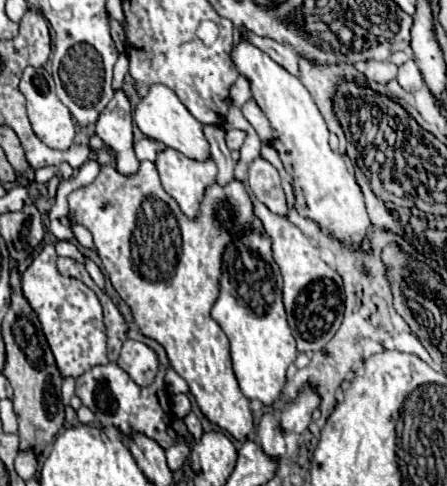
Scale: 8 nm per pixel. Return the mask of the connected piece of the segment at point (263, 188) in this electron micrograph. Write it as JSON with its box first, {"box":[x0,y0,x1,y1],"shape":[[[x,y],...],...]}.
{"box":[249,157,287,217],"shape":[[[257,157],[249,165],[249,191],[269,211],[273,211],[275,215],[287,217],[287,201],[281,187],[281,177],[269,161]]]}

